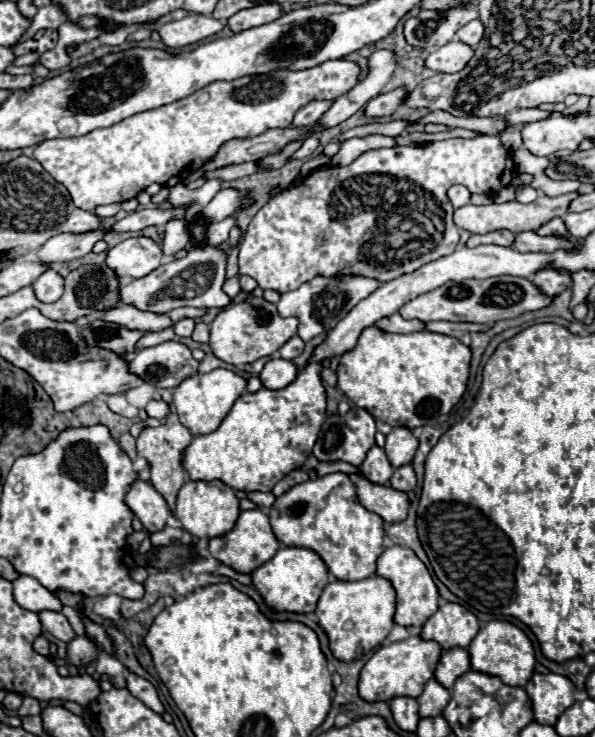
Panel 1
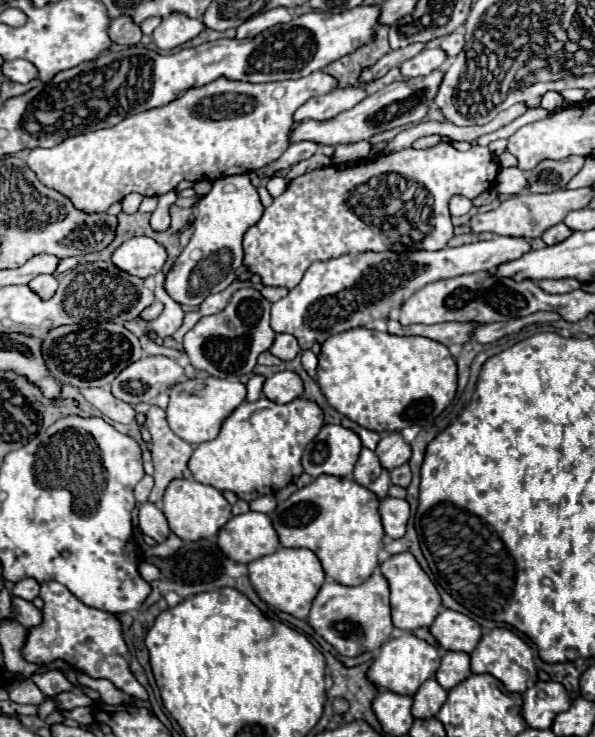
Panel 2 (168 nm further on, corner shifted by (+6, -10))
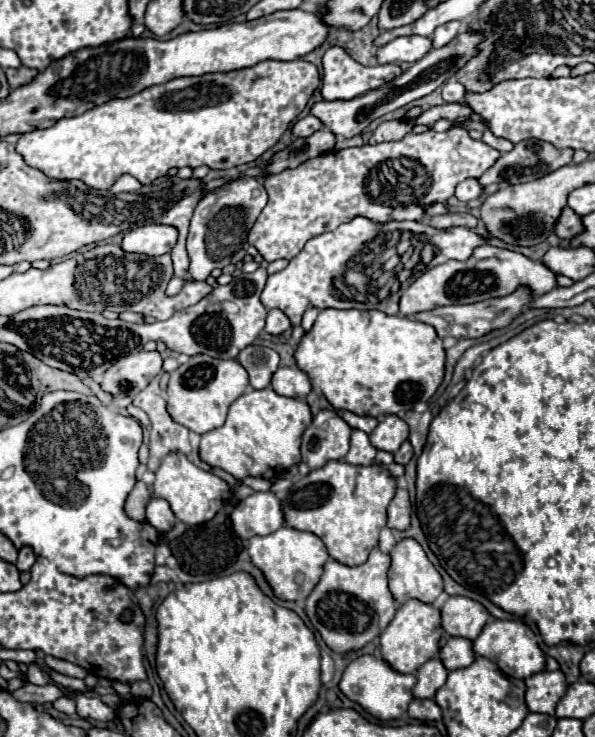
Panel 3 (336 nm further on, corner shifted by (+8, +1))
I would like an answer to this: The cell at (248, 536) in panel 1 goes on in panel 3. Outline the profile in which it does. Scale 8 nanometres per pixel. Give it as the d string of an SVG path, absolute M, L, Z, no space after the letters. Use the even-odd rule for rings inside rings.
M254 492L230 514L232 528L242 540L252 536L268 536L284 526L282 504L272 492Z

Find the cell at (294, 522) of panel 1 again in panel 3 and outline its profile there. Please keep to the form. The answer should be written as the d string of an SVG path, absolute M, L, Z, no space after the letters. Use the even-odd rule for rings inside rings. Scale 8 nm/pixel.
M328 462L326 466L312 470L310 474L292 484L292 488L282 498L282 512L290 528L316 534L328 548L330 558L340 560L340 564L356 566L364 564L372 548L378 544L378 534L386 526L386 508L394 498L394 490L396 480L390 478L386 466L352 466L348 462Z

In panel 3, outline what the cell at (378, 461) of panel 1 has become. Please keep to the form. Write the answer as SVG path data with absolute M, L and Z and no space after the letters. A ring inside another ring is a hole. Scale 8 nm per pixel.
M352 430L350 452L346 454L346 462L358 466L370 466L374 462L374 456L376 456L376 448L370 444L368 434L362 430Z

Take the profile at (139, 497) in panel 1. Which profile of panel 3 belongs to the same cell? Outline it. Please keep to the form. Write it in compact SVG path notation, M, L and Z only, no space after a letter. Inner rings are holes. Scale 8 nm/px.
M150 498L148 504L146 504L146 520L160 534L164 534L164 532L168 532L174 526L176 516L174 516L174 512L170 512L170 504L166 500L162 500L162 498Z

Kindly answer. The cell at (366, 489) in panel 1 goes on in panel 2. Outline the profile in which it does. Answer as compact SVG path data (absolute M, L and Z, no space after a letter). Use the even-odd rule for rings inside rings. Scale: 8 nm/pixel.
M394 497L382 499L380 515L388 537L400 539L406 533L406 523L410 517L410 505L406 499L394 499Z

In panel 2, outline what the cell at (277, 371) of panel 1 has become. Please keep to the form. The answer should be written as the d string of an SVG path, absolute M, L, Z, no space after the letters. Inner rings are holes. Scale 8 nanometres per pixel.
M294 371L274 373L264 383L264 395L274 403L290 403L304 393L302 379Z

